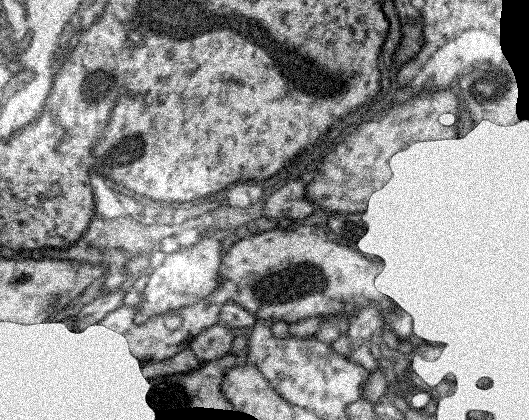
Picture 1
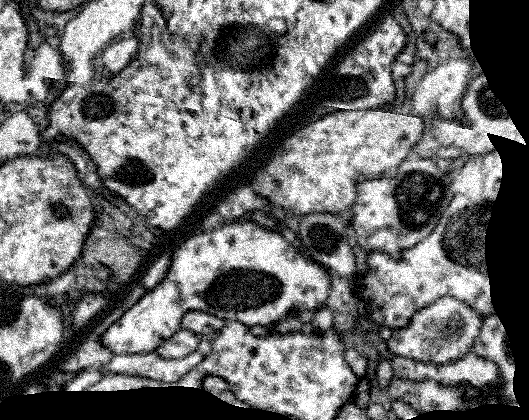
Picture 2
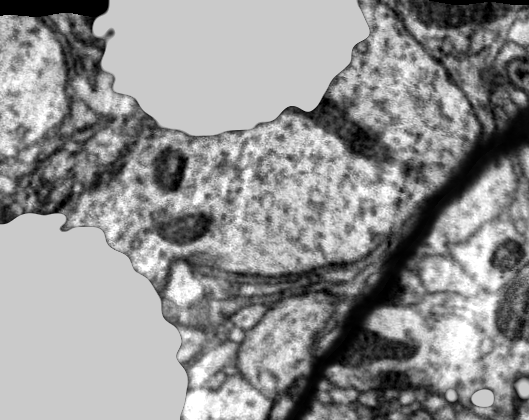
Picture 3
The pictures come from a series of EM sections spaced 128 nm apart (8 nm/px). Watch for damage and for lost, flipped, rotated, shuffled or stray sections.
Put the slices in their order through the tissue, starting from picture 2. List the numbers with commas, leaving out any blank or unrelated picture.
2, 1, 3

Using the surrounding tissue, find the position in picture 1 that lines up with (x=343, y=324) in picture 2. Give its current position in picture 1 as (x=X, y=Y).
(x=370, y=322)

